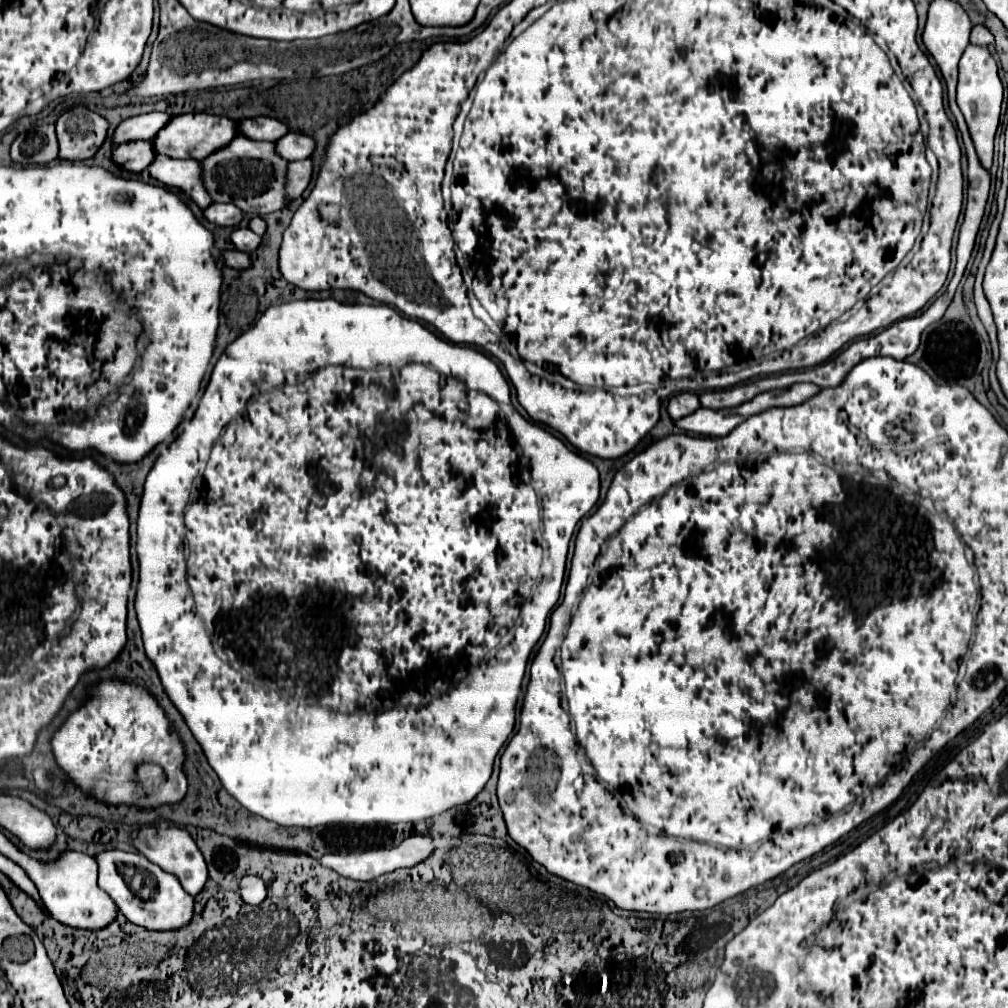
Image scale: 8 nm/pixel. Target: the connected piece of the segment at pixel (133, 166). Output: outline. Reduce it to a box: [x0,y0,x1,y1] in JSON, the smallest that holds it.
[115,142,155,172]

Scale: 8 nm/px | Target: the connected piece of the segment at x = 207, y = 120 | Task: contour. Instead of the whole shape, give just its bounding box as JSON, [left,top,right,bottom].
[155,114,239,160]

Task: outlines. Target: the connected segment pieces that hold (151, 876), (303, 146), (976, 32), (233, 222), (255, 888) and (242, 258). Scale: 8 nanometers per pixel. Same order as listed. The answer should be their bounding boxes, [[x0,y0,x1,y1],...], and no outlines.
[[97,850,193,930],[277,132,315,160],[971,26,993,46],[205,204,243,226],[239,876,267,904],[221,250,251,270]]

